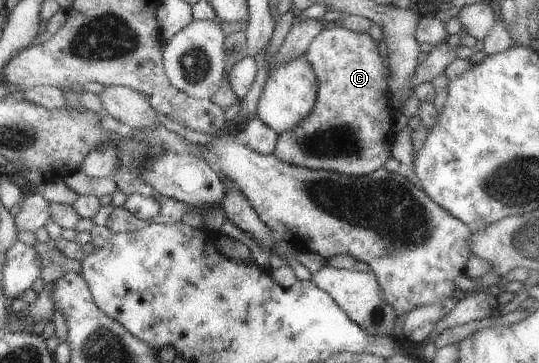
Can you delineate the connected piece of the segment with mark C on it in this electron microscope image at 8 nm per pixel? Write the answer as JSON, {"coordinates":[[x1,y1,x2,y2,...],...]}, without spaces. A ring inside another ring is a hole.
{"coordinates":[[333,24,327,27,308,48,306,52,311,64,318,72,321,86,318,94,318,104,313,114,309,115,294,131,280,133,274,154,283,161,315,170,326,170,351,176,365,176,383,167,385,160,391,156,394,140,392,124,389,122,391,108,387,106,387,68,377,50,377,44,369,34],[381,100,385,120,373,118,373,102]]}

